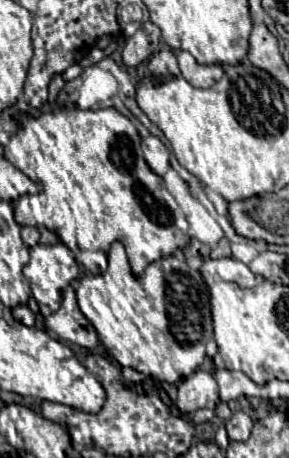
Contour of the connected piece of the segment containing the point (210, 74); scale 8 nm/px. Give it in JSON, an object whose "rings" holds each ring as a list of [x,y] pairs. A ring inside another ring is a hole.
{"rings":[[[178,52],[178,66],[182,76],[194,84],[196,88],[210,88],[218,82],[218,78],[222,78],[224,70],[220,64],[198,64],[196,58],[190,52]]]}

